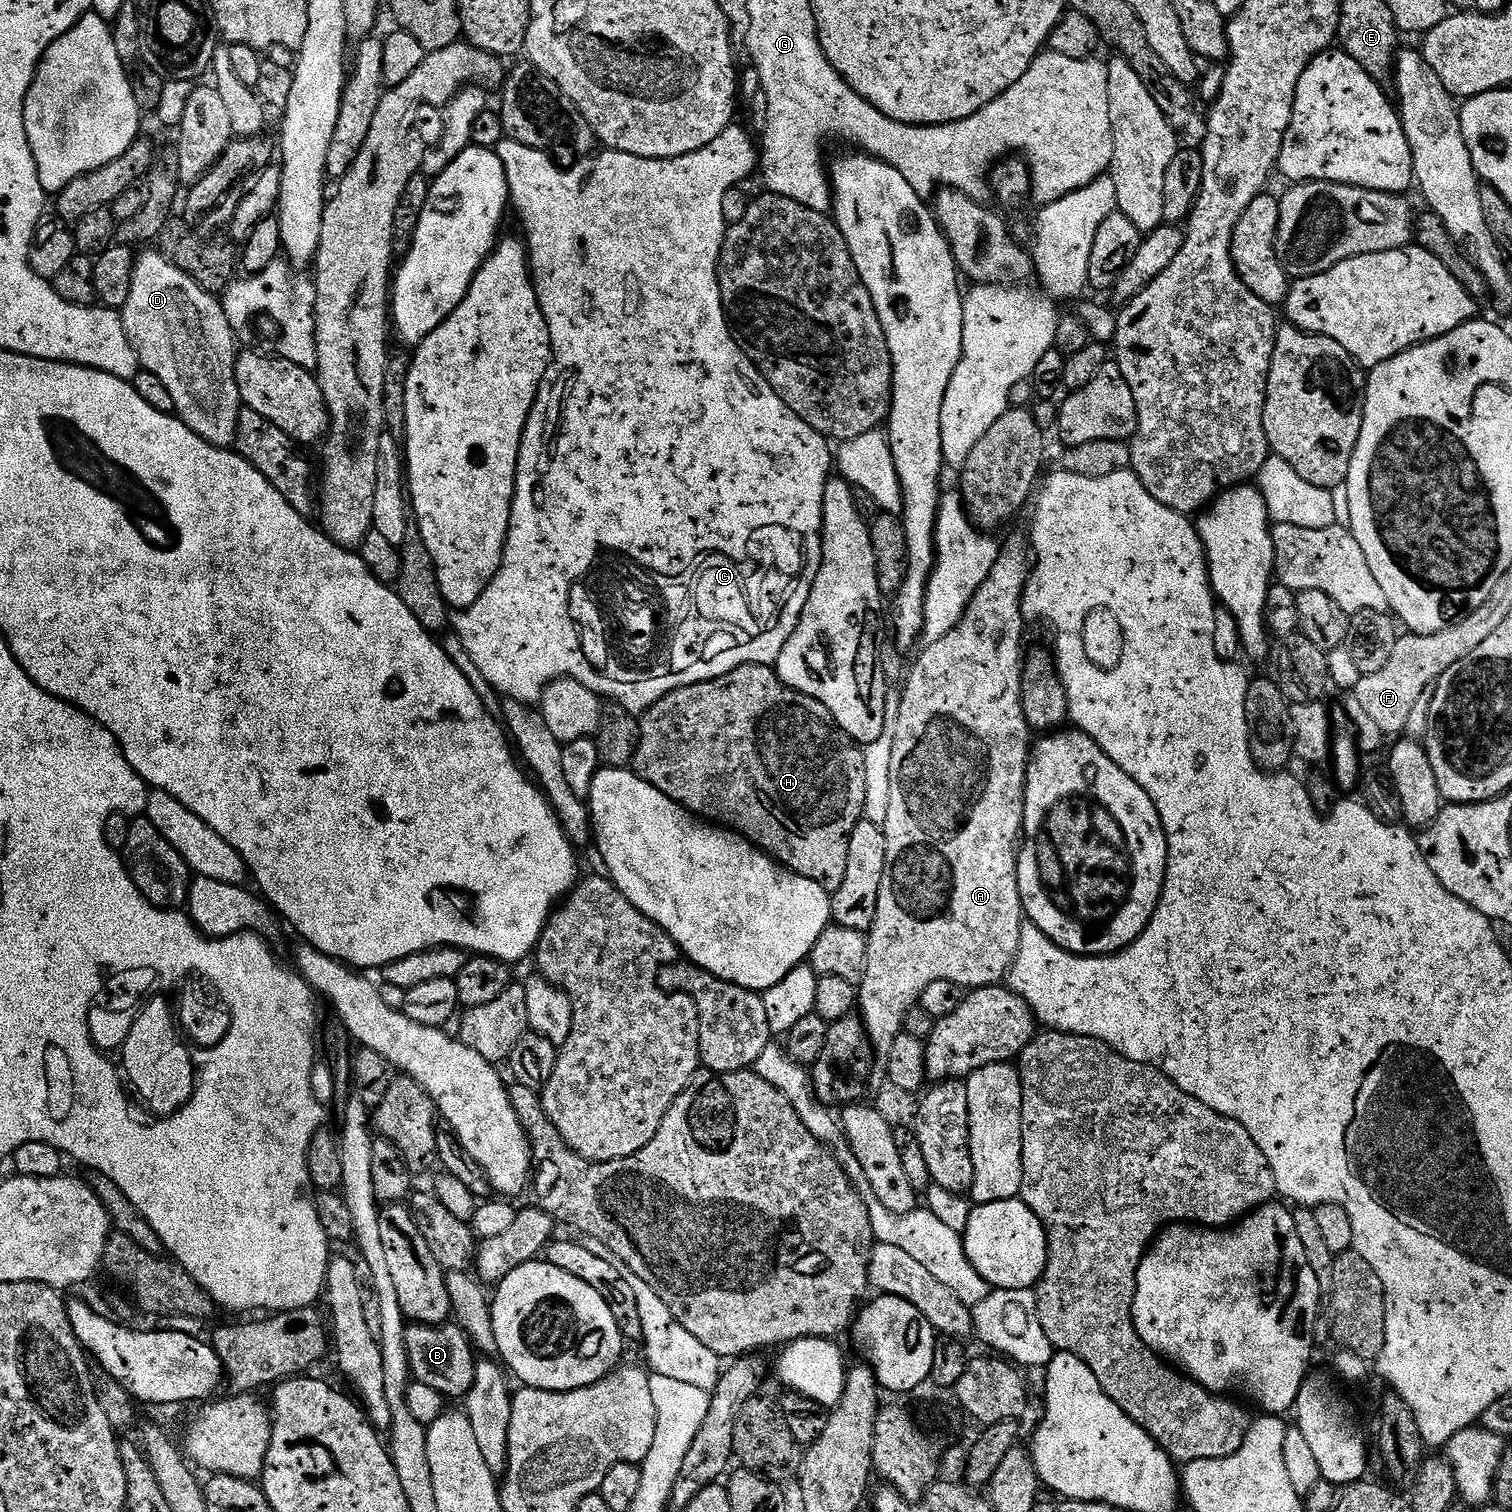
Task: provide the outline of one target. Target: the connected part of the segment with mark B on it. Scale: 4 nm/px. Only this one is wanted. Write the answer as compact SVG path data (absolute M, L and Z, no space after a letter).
M455 1322L439 1324L409 1323L406 1327L406 1354L410 1358L412 1379L436 1390L442 1397L463 1401L474 1386L474 1370L478 1359L474 1345Z

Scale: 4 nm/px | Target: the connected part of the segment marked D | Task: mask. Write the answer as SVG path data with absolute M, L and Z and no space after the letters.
M144 250L136 257L130 282L130 298L126 298L122 315L126 338L130 338L130 346L141 369L154 374L154 378L158 378L166 385L166 390L170 390L178 419L206 442L217 446L235 445L242 407L240 387L236 381L238 341L224 313L223 303L213 293L198 286L190 274L170 263L160 251Z

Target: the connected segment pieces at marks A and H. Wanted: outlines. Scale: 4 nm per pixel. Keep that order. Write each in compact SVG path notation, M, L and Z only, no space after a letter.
M1027 539L1012 540L1007 545L1006 543L1001 547L1000 557L996 560L996 565L992 568L992 573L987 582L980 588L980 592L972 599L972 606L968 609L965 617L961 620L960 625L950 632L946 638L942 638L938 642L928 644L925 647L925 652L921 654L916 660L916 665L912 668L912 673L908 676L908 681L904 684L904 693L900 696L900 709L895 709L894 712L894 748L893 757L890 765L890 810L886 810L886 822L882 825L884 833L886 834L886 842L888 843L888 869L882 878L882 886L878 894L878 910L876 911L876 921L872 924L871 932L867 933L868 938L868 962L866 970L864 971L864 979L858 985L858 1016L864 1025L864 1029L868 1032L868 1037L872 1043L875 1055L880 1055L880 1058L886 1058L890 1054L890 1050L894 1050L894 1042L904 1032L904 1019L910 1014L912 1008L917 1007L922 998L922 994L926 990L926 986L930 986L932 982L958 982L965 990L973 988L991 988L999 985L1001 981L1007 977L1012 970L1012 964L1016 961L1018 954L1018 946L1022 938L1022 926L1026 922L1024 915L1024 907L1022 906L1022 898L1020 897L1019 886L1019 872L1016 865L1016 858L1018 849L1022 844L1022 833L1024 830L1024 796L1027 794L1027 778L1028 778L1028 761L1032 759L1034 751L1034 730L1028 724L1028 719L1024 713L1024 665L1026 663L1026 651L1024 652L1024 623L1026 617L1024 614L1024 591L1028 589L1028 577L1030 575L1030 544Z
M742 662L738 670L719 676L716 680L704 680L700 684L684 684L676 687L669 690L657 704L650 706L647 712L639 717L640 745L636 751L636 757L632 759L631 767L638 770L638 775L643 780L650 782L658 790L662 790L666 798L670 798L675 804L681 804L693 816L704 822L715 822L717 825L737 832L739 836L746 837L761 852L765 852L777 864L784 865L791 872L818 882L825 890L834 890L842 886L842 880L846 878L850 834L854 834L854 826L863 817L866 806L864 748L844 733L842 726L834 722L834 714L830 714L830 710L826 710L822 702L783 684L775 667L767 664Z

